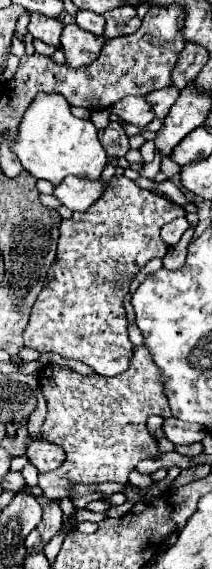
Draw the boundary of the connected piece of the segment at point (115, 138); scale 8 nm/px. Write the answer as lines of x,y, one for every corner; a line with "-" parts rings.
109,122
109,126
103,132
99,132
99,136
101,136
101,144
103,144
107,156
125,156
127,154
129,138
119,122

